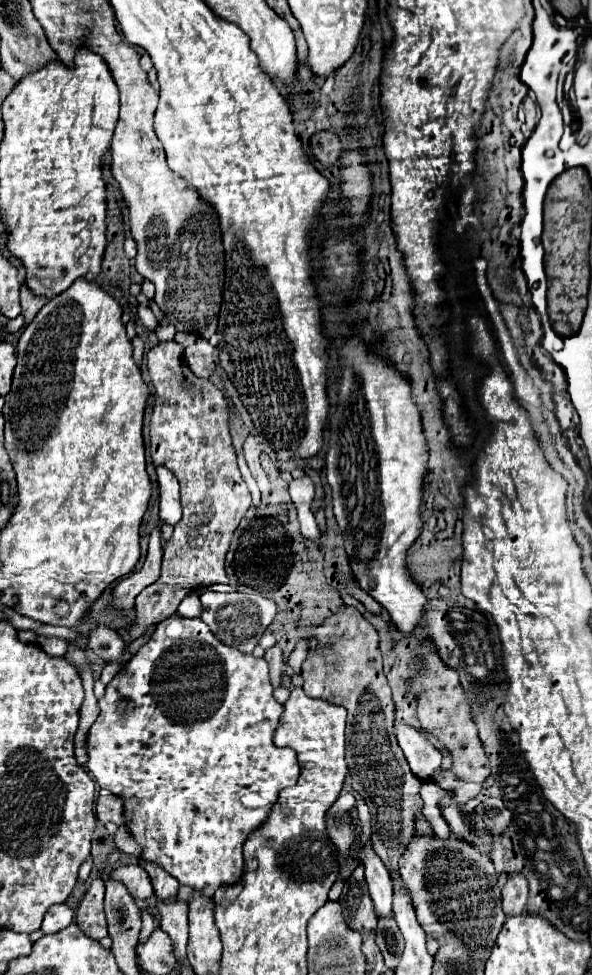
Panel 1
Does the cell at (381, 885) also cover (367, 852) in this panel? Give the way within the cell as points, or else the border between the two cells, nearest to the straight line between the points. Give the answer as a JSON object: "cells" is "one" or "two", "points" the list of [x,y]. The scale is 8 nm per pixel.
{"cells":"one","points":[[373,874]]}

